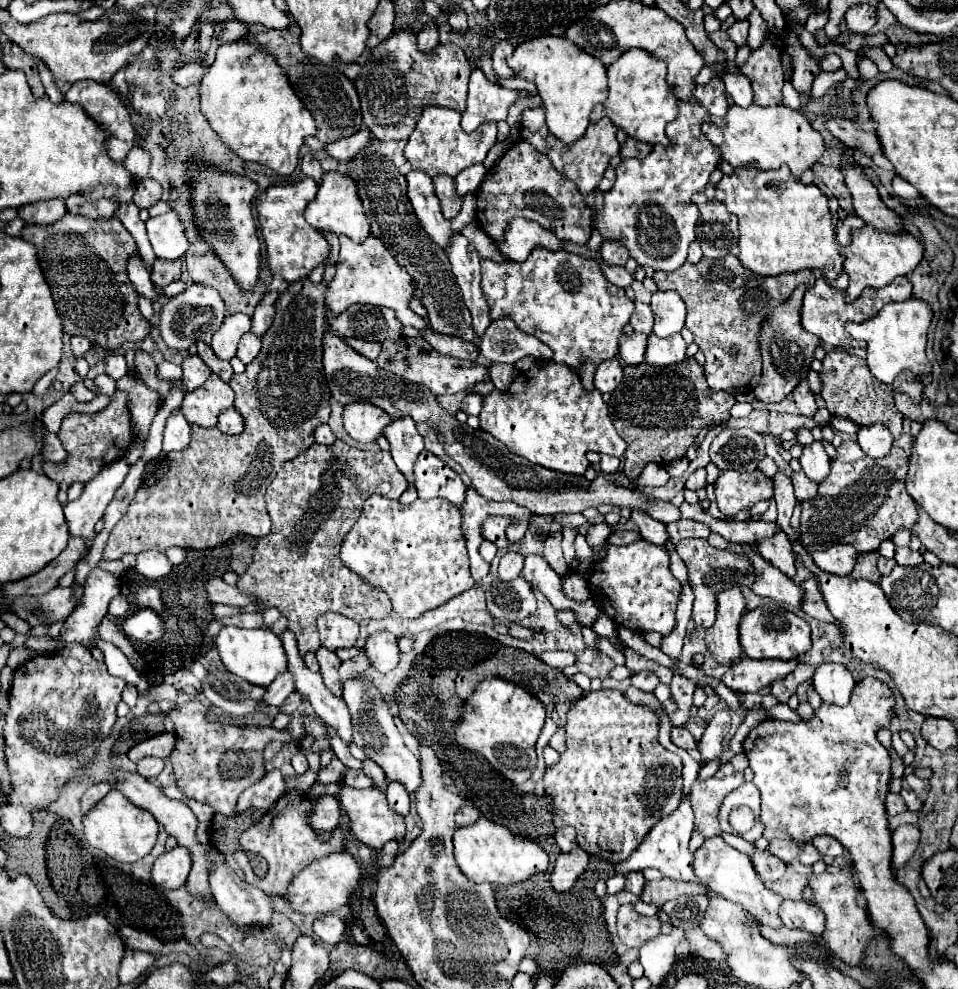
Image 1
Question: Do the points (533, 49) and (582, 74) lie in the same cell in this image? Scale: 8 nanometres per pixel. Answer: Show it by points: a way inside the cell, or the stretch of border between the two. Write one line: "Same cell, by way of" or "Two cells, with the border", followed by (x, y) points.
Same cell, by way of (555, 65)

